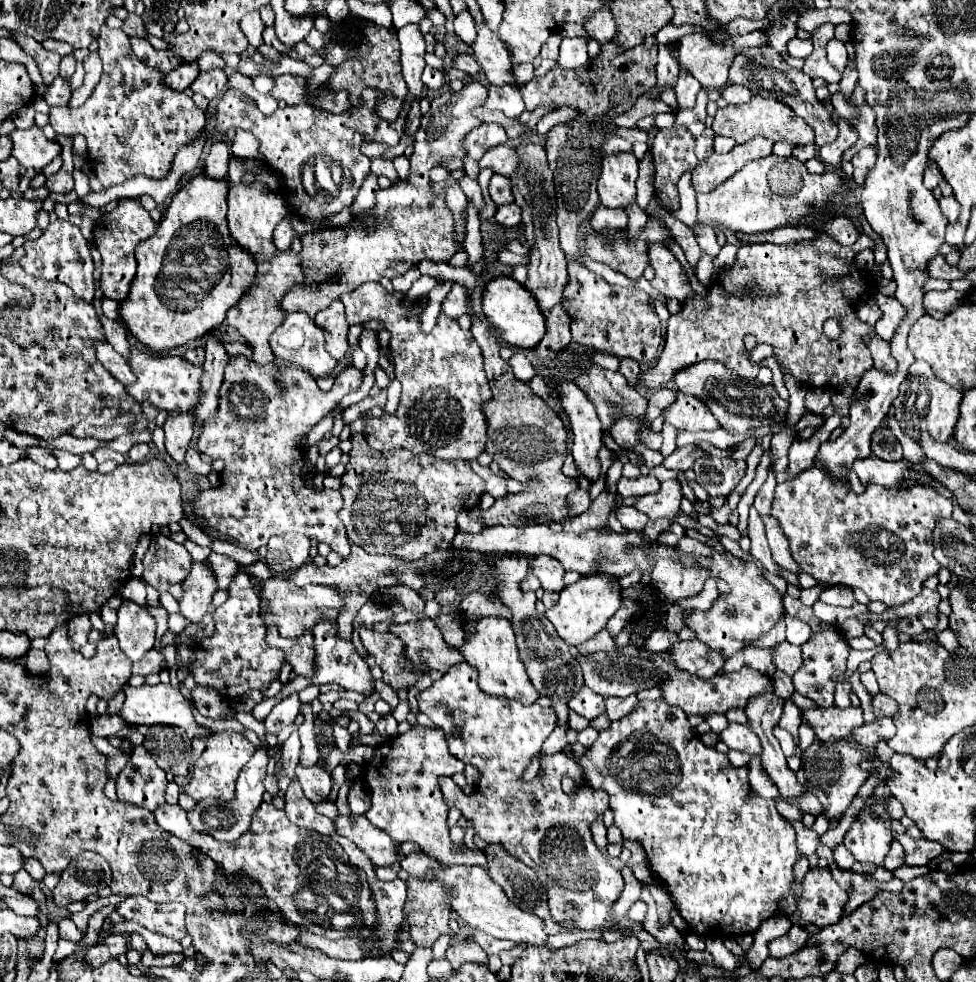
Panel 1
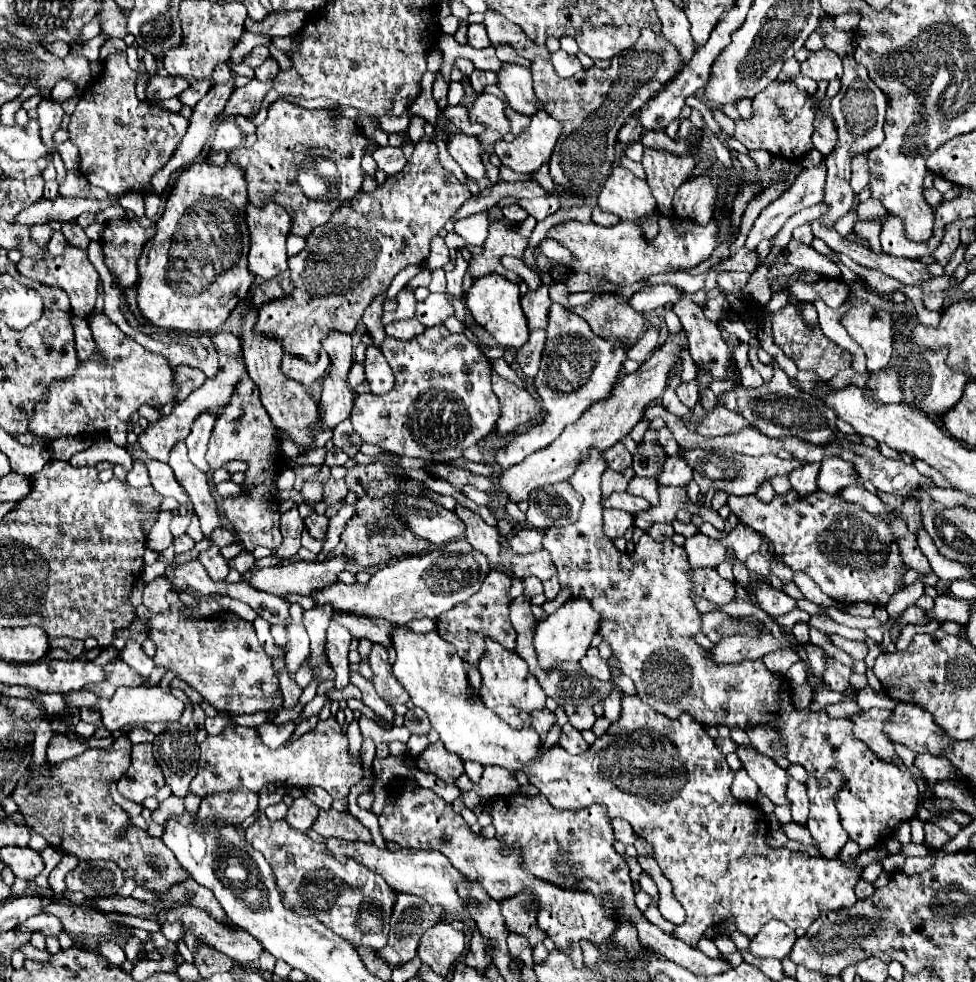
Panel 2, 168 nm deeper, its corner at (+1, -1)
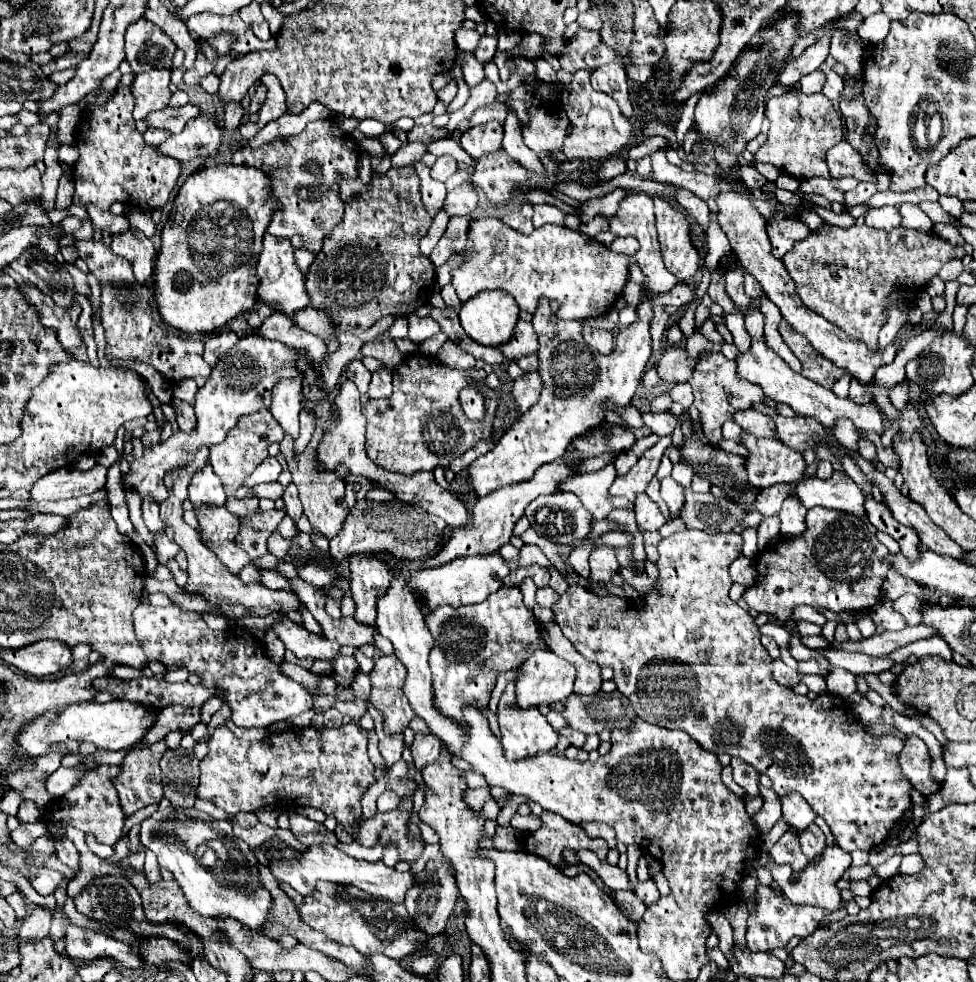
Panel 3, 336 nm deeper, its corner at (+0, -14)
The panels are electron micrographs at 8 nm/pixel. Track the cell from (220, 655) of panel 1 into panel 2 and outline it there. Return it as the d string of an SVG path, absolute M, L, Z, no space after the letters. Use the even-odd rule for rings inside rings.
M177 601L165 613L153 613L145 605L139 605L135 615L149 625L149 639L155 643L155 665L177 671L193 689L197 689L205 701L215 709L231 715L253 715L259 711L281 709L283 695L271 657L259 645L253 623L233 615L219 613L213 619L185 617L185 603Z

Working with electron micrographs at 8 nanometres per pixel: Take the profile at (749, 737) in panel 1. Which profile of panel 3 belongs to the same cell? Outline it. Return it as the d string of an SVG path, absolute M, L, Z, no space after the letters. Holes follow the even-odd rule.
M798 792L786 794L786 796L778 796L780 804L782 804L782 818L796 830L804 830L806 826L810 826L814 822L814 812L808 806L806 800L802 800L802 796L798 796Z

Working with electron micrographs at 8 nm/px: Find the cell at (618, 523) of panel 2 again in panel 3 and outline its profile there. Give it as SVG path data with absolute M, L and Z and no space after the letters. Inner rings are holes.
M596 546L590 554L590 578L598 582L608 582L610 576L620 568L616 560L616 550L612 546Z

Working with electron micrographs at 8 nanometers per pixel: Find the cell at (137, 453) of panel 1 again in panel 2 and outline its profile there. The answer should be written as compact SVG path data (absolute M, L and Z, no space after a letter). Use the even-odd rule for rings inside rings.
M135 461L133 463L133 469L127 475L127 483L131 487L145 487L145 485L151 483L149 481L149 473L147 473L147 467L145 467L143 461Z

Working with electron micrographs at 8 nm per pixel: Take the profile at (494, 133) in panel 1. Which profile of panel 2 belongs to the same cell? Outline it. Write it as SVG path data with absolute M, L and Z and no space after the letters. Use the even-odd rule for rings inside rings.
M455 133L449 137L449 155L461 165L467 177L481 179L485 175L485 167L481 163L481 143L477 137Z

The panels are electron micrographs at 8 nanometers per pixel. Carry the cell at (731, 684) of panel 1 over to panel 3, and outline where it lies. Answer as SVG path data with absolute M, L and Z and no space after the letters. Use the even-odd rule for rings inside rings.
M684 530L684 532L676 532L666 540L660 540L658 544L658 552L660 552L660 560L656 562L658 568L658 580L654 582L652 592L648 592L646 596L640 596L640 606L628 598L620 598L616 594L608 594L608 596L600 596L596 592L592 592L590 588L572 584L568 586L568 590L560 596L560 600L552 606L554 612L554 622L558 622L558 626L562 628L564 636L574 644L574 648L590 662L596 664L608 664L614 670L614 682L618 686L618 690L630 700L636 716L640 716L642 720L656 724L656 726L664 726L670 730L684 730L686 734L690 734L702 748L714 752L714 754L730 754L730 756L738 756L744 762L748 762L750 766L754 766L758 772L770 776L772 780L772 788L776 790L776 794L788 794L792 790L800 792L806 802L814 808L814 812L818 816L822 816L826 820L826 824L830 826L836 842L846 850L846 852L854 852L854 850L864 850L870 852L876 846L880 846L888 834L892 832L894 824L900 822L900 818L904 816L904 812L912 806L912 784L902 778L900 766L898 766L898 752L902 750L902 742L900 738L894 736L882 736L882 738L872 738L868 736L860 722L856 720L856 716L850 712L848 704L840 698L840 696L818 696L814 700L810 700L808 696L798 696L792 692L792 688L780 686L770 672L770 656L764 650L764 646L760 644L760 632L758 626L754 622L754 618L740 608L734 600L730 600L728 590L732 586L732 580L728 576L728 566L742 554L742 538L740 534L708 534L708 532L700 532L700 530Z

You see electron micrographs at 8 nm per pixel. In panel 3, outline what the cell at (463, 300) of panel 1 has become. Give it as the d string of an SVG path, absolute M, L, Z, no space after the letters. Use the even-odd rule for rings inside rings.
M410 314L408 316L408 324L410 324L408 338L412 342L416 342L416 344L420 344L422 340L426 340L426 338L430 338L430 336L434 336L434 334L440 332L440 324L434 318L430 318L430 316L422 318L422 316Z

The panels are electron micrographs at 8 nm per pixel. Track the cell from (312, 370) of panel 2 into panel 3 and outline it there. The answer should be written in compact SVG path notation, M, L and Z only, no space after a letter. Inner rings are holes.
M286 378L274 386L270 412L278 420L278 424L294 438L298 438L298 414L302 410L302 402L304 394L300 378Z

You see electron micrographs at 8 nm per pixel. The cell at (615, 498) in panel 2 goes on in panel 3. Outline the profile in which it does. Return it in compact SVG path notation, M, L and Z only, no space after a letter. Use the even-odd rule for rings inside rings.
M608 464L602 470L568 478L560 486L560 490L574 492L580 498L580 502L584 504L584 508L594 516L594 520L602 520L614 508L632 508L634 506L626 498L614 498L608 494L608 488L614 478L616 478L616 470L612 464Z

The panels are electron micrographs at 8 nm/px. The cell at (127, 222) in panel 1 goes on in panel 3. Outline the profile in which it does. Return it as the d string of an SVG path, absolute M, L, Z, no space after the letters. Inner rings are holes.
M122 232L112 236L110 250L130 262L136 280L142 284L152 276L156 262L156 248L142 232Z

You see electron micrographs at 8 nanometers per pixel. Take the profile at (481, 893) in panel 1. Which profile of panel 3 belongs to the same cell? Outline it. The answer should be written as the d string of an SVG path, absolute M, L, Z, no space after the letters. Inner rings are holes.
M318 844L310 846L308 852L304 852L298 860L272 860L270 870L276 876L276 880L290 884L294 890L298 890L302 896L310 894L316 886L318 880L334 882L334 884L344 884L344 886L356 886L366 892L370 892L376 898L390 900L392 904L402 904L406 898L406 892L412 888L412 872L398 872L396 868L386 866L382 860L380 862L364 862L356 860L342 850L338 850L332 844Z

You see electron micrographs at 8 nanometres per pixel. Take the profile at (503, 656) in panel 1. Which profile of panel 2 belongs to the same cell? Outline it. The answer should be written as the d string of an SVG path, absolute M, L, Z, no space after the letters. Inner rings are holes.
M487 641L487 655L479 663L479 671L483 675L483 687L479 689L479 695L491 711L495 711L505 723L509 723L511 729L523 729L531 727L529 719L523 719L523 715L531 715L533 711L545 709L545 693L539 687L537 679L531 675L527 663L523 657L519 657L515 651L505 651L499 643Z

